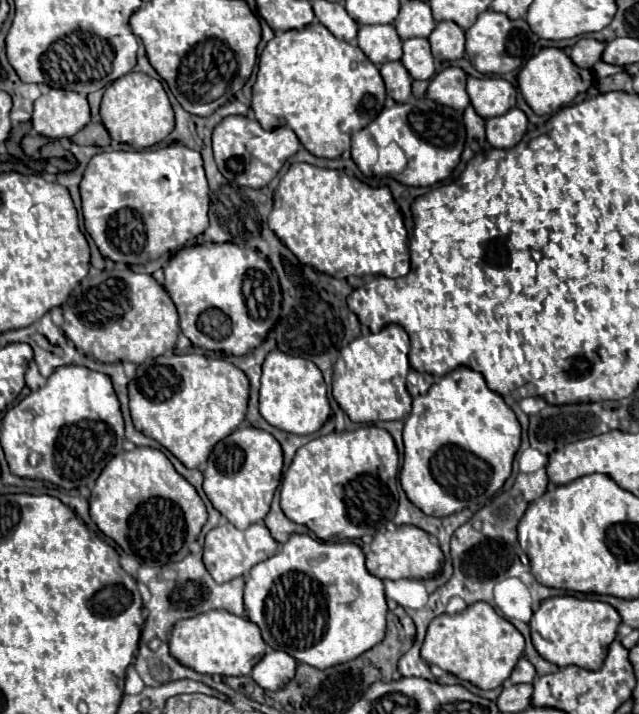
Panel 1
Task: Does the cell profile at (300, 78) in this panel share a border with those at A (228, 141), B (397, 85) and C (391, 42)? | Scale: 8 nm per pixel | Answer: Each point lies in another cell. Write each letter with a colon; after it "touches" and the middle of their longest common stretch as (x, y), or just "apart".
A: touches (277, 127)
B: touches (383, 80)
C: touches (366, 55)

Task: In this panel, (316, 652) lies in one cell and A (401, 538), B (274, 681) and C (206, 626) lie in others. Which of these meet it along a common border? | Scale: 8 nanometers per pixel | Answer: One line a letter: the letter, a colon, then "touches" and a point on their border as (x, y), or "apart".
A: touches (368, 569)
B: touches (285, 652)
C: touches (259, 628)

